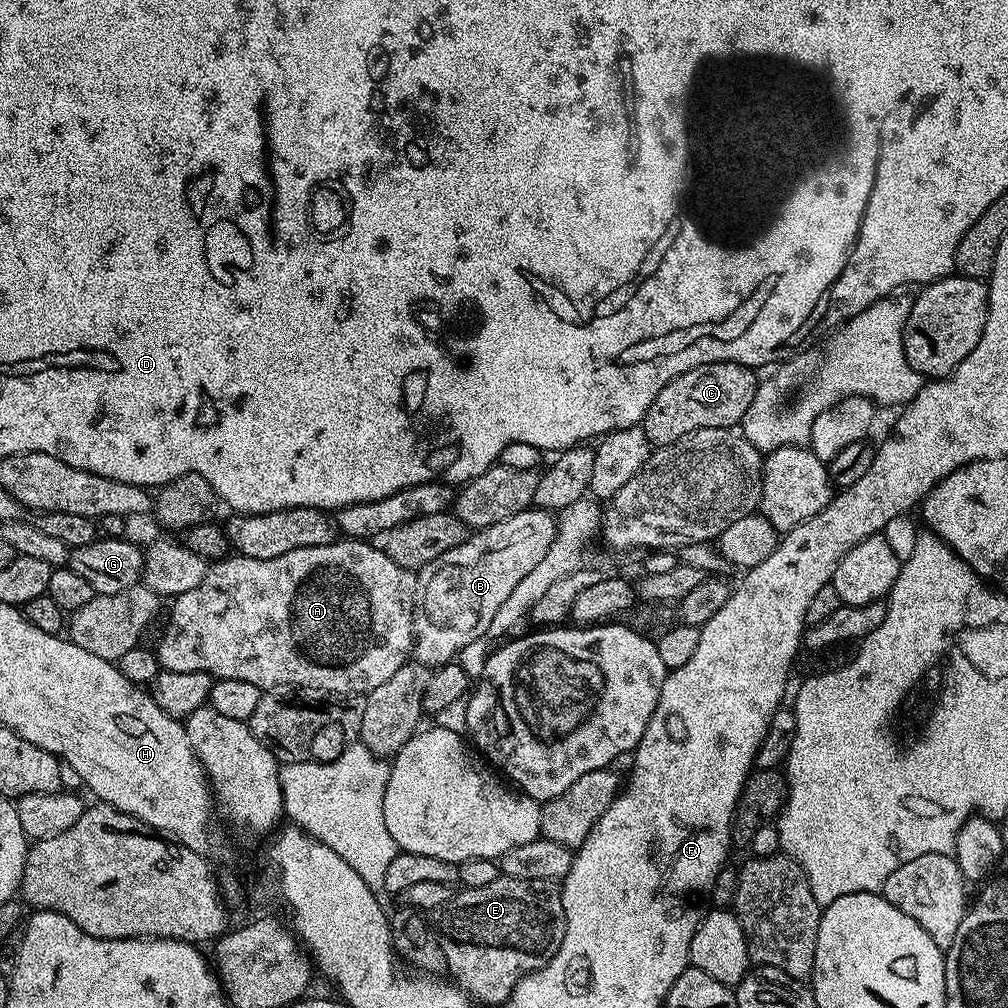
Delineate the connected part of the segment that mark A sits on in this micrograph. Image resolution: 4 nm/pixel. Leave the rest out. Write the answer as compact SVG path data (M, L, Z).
M337 538L331 544L322 546L306 546L302 550L290 550L290 554L278 554L278 558L263 560L262 558L246 558L239 554L213 563L209 567L206 578L194 590L186 590L186 594L175 597L171 601L172 613L168 616L168 625L164 628L164 637L154 651L161 669L166 672L205 672L216 680L238 678L238 682L250 682L262 690L269 688L306 688L319 690L334 696L355 696L367 694L374 686L382 686L393 674L402 670L412 656L412 645L416 643L414 634L414 602L416 601L417 573L410 568L398 566L394 558L384 553L383 547L366 540L350 540Z

